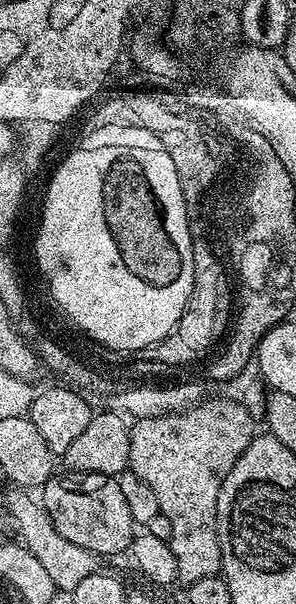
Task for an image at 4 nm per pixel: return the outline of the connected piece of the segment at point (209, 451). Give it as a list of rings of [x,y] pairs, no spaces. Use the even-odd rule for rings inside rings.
[[[219,397],[216,401],[203,399],[186,411],[160,417],[140,417],[131,425],[129,469],[155,492],[160,513],[169,519],[172,532],[169,544],[176,560],[176,578],[184,586],[197,579],[216,576],[223,568],[217,535],[217,495],[225,475],[233,471],[233,463],[241,459],[245,447],[249,447],[256,437],[255,427],[257,421],[251,417],[242,400],[230,401],[227,397]]]

